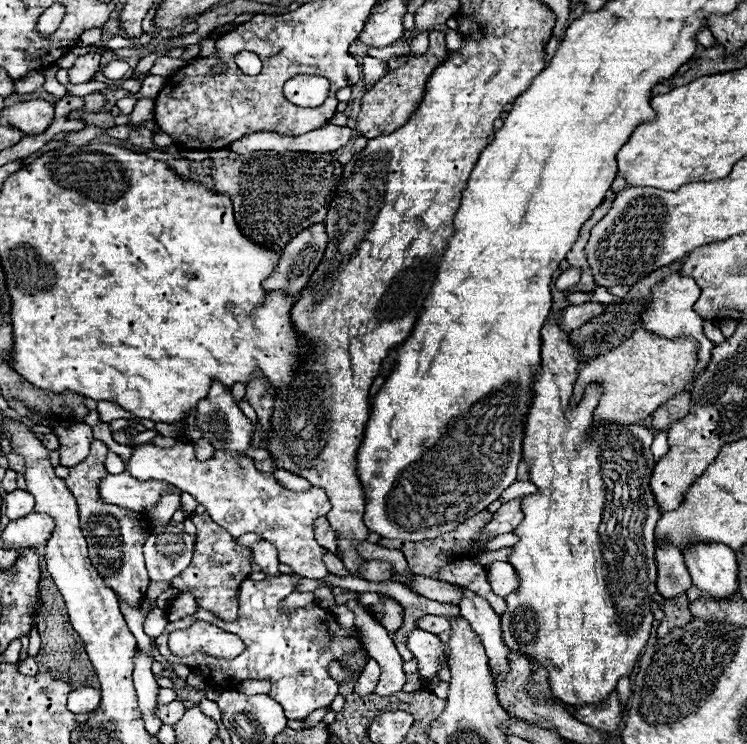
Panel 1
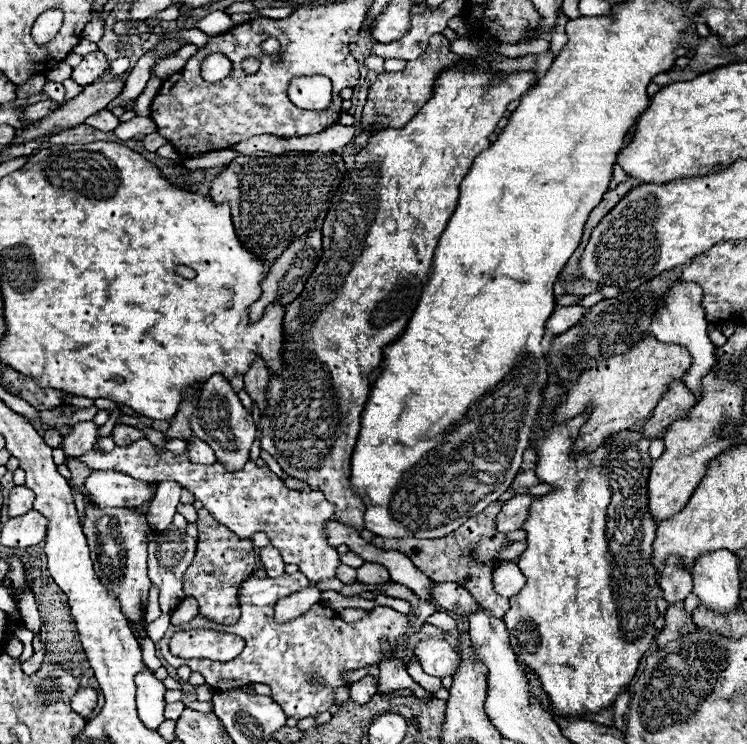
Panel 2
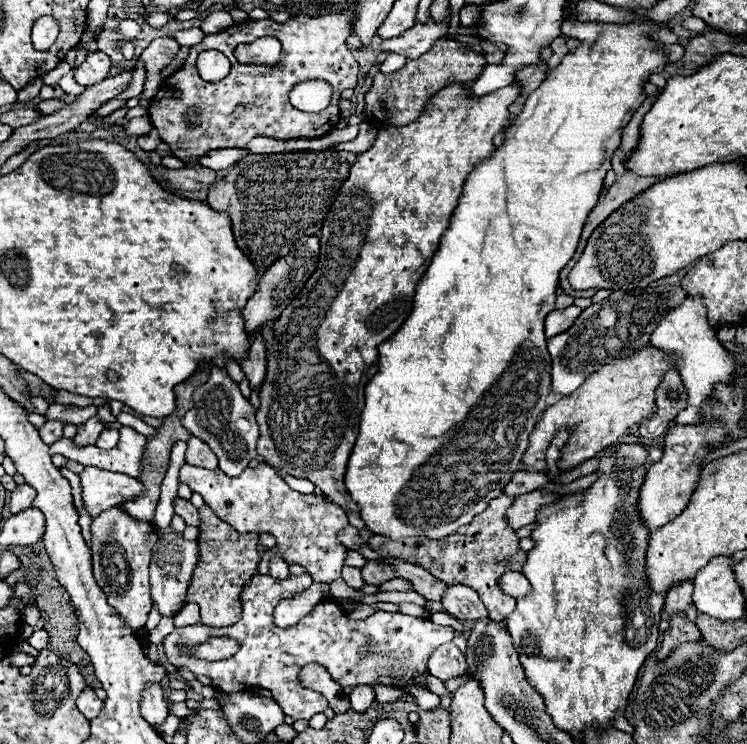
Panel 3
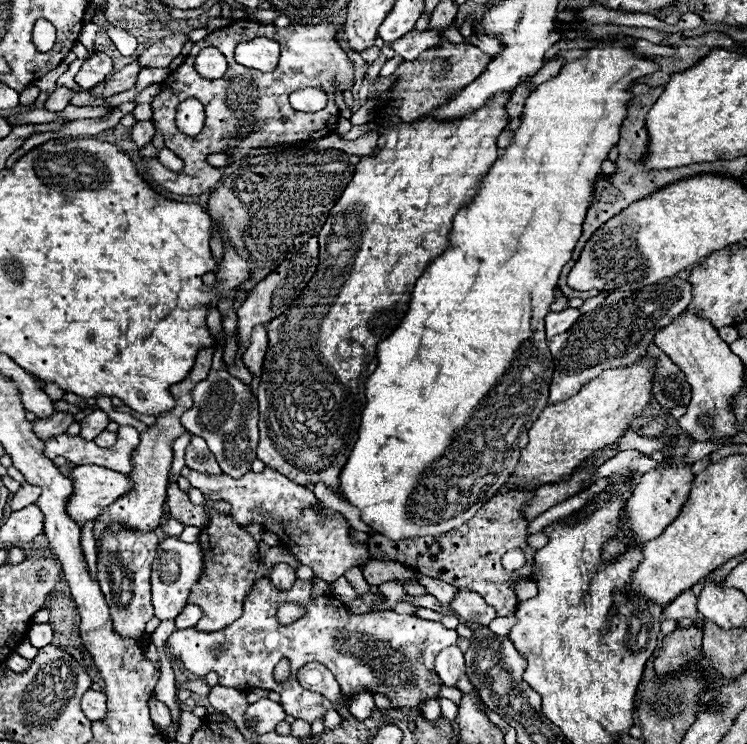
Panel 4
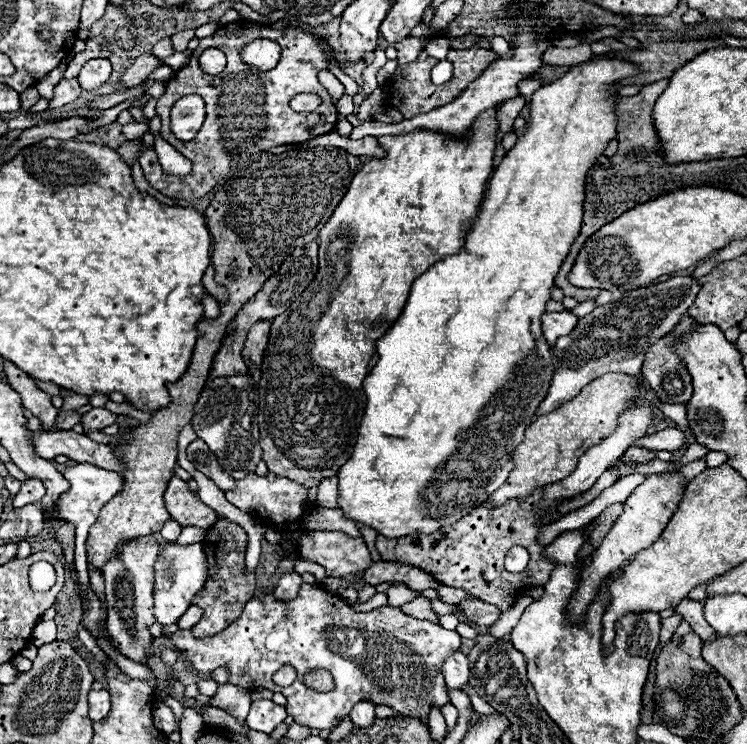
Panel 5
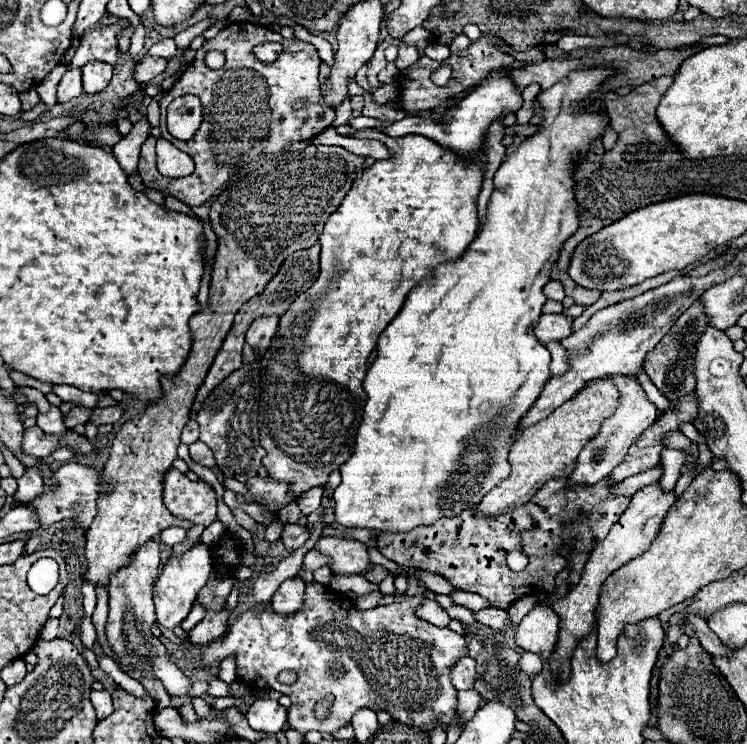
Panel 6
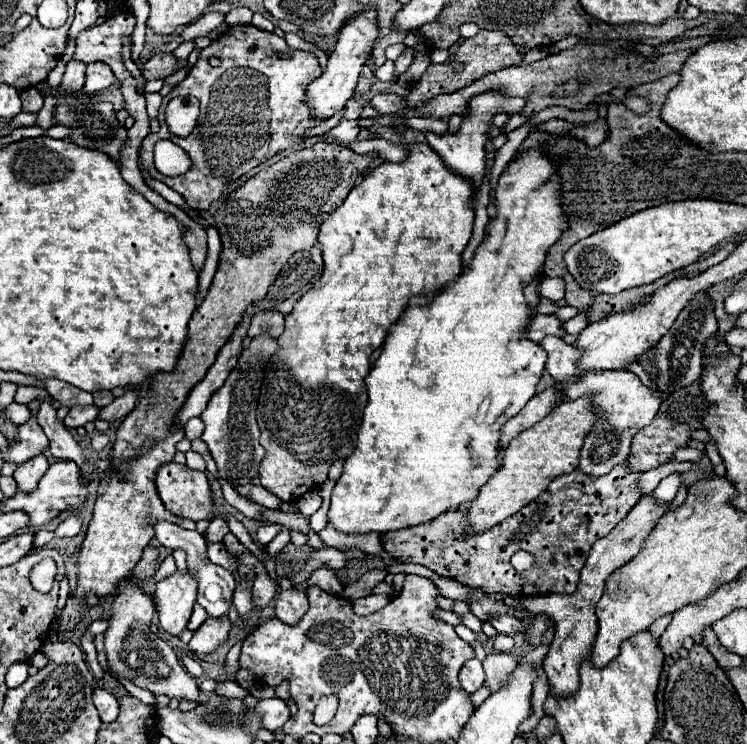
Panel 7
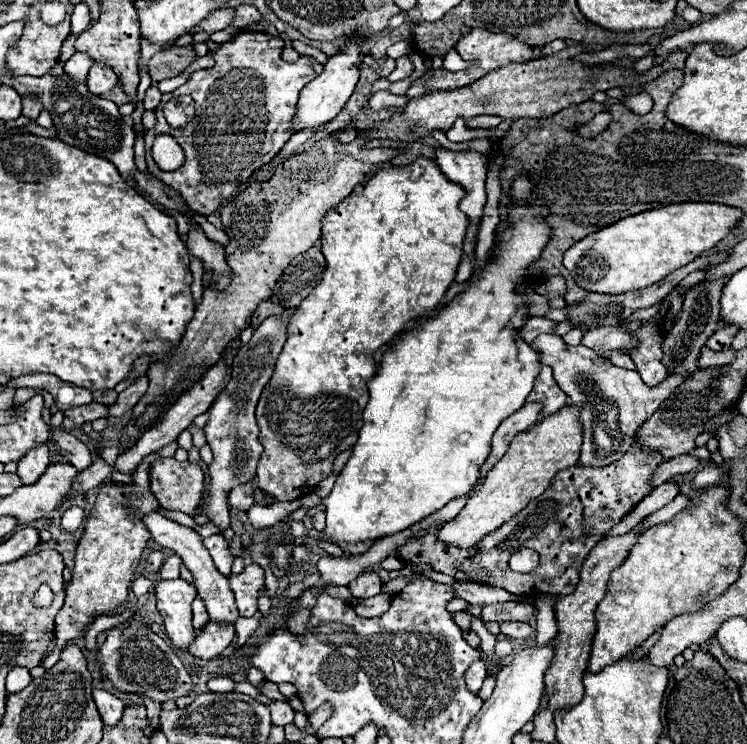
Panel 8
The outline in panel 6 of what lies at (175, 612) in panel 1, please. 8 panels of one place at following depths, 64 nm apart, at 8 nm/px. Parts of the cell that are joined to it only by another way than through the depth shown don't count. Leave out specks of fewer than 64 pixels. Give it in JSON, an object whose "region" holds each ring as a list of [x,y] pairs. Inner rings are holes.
{"region":[[[196,604],[192,610],[190,610],[190,614],[182,620],[182,624],[180,624],[180,628],[184,628],[186,632],[190,632],[202,618],[204,618],[204,614],[206,614],[206,610],[200,606],[200,604]]]}

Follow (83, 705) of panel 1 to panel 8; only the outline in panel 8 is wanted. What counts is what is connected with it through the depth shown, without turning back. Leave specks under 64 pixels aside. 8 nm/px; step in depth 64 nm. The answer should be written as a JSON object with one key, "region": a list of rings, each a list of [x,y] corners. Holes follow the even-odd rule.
{"region":[[[94,690],[94,702],[96,702],[96,706],[98,706],[98,712],[100,712],[104,724],[114,726],[114,724],[120,722],[122,710],[124,710],[122,700],[118,700],[116,696],[112,696],[112,694],[106,692],[106,690]]]}

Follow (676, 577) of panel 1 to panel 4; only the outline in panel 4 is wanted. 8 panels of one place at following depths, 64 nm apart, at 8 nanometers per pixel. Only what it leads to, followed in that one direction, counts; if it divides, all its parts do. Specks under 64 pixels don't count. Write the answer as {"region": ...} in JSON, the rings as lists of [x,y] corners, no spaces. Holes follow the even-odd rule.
{"region":[[[684,590],[680,592],[680,596],[676,596],[662,612],[664,620],[680,620],[680,618],[694,618],[696,620],[696,626],[702,628],[702,618],[696,610],[696,596],[692,594],[692,590]]]}

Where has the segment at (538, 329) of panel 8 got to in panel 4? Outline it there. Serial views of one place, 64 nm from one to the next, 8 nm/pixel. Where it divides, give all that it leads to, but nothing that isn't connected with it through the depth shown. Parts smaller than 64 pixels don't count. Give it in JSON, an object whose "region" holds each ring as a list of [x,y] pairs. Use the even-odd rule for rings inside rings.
{"region":[[[566,308],[562,312],[548,312],[546,316],[546,338],[550,340],[552,336],[566,332],[580,316],[578,308]]]}

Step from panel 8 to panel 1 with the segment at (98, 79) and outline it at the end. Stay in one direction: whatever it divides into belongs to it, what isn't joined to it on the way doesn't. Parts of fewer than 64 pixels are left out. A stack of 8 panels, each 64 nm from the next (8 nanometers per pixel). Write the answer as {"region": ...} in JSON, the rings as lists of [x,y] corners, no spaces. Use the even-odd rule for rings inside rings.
{"region":[[[84,54],[76,58],[72,68],[68,68],[68,78],[72,84],[90,82],[98,72],[98,68],[100,68],[100,54]]]}

